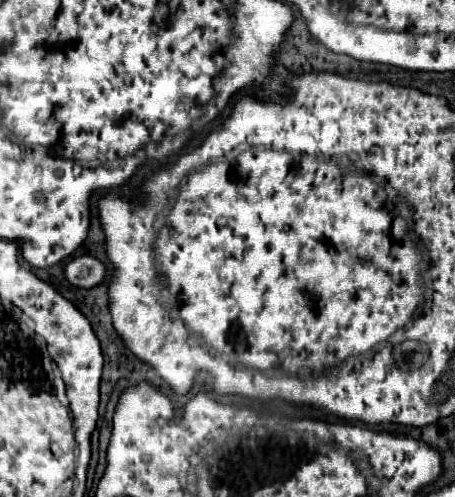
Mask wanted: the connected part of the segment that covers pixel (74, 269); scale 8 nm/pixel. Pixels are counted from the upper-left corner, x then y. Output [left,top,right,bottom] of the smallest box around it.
[64,255,106,289]

